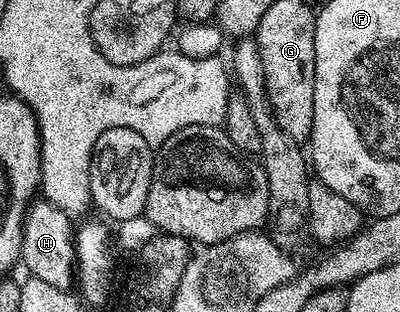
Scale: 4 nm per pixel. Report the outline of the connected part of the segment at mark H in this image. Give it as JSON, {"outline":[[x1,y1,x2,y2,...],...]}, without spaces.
{"outline":[[43,198,33,199,24,216,20,260,28,267,27,275,34,280,47,282,49,286,71,289,76,275,76,246,74,223,59,204,51,204]]}

